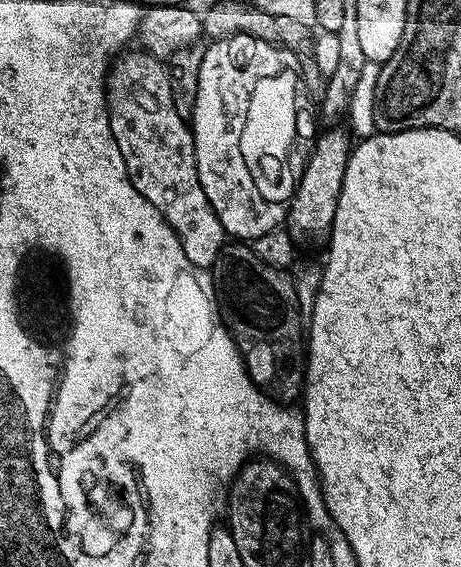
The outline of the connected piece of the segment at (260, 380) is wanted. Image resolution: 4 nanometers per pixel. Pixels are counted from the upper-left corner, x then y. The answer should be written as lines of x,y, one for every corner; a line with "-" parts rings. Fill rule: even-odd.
227,242
214,263
212,283
217,315
238,345
254,387
283,406
293,405
306,383
304,318
298,312
293,275
260,262
249,243

